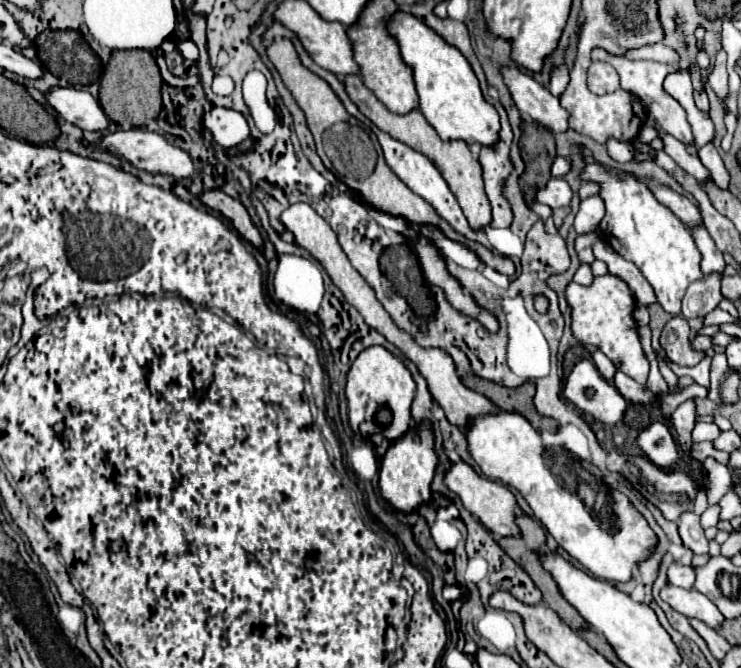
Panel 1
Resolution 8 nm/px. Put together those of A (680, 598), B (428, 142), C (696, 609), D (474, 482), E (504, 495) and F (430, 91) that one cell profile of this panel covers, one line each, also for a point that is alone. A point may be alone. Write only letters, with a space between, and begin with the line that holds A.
A C
B
D E
F

